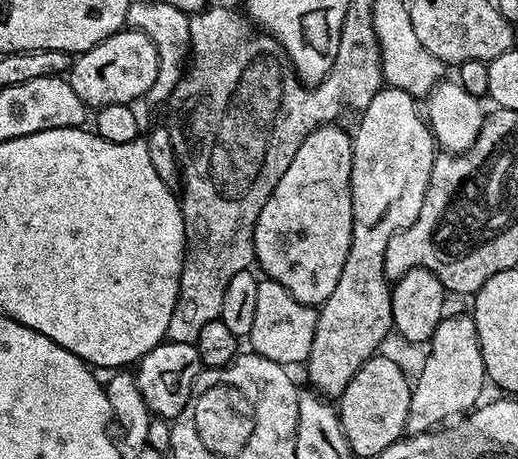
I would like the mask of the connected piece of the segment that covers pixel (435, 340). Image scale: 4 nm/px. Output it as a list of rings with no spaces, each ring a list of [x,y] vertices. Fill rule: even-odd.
[[[446,315],[438,324],[427,346],[429,350],[412,385],[409,415],[406,418],[407,436],[432,431],[439,422],[476,407],[484,386],[487,386],[484,359],[477,338],[476,322],[472,315]]]

